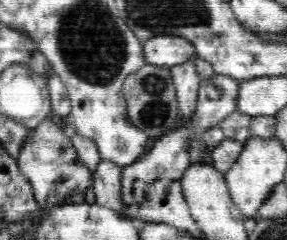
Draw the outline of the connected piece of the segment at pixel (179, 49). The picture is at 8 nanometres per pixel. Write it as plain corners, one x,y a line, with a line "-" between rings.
157,35
144,42
144,56
148,64
173,67
194,58
195,48
185,38

